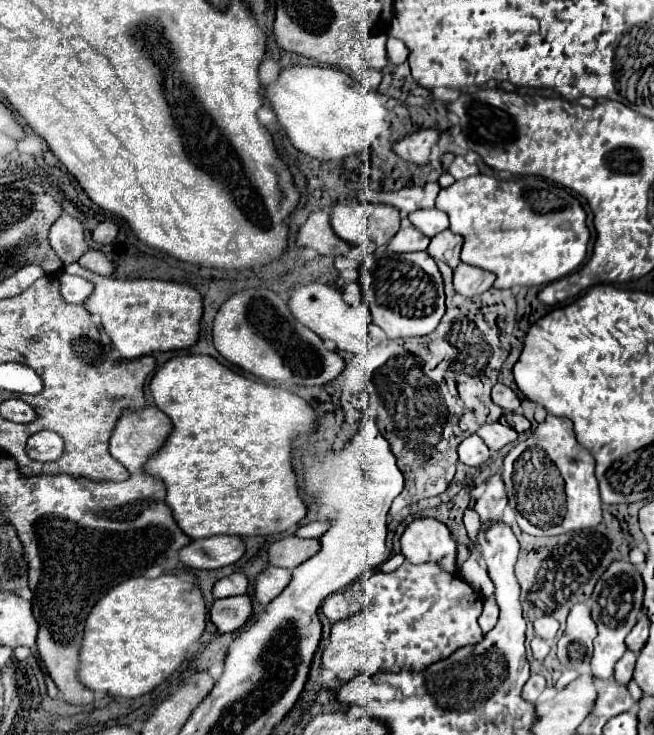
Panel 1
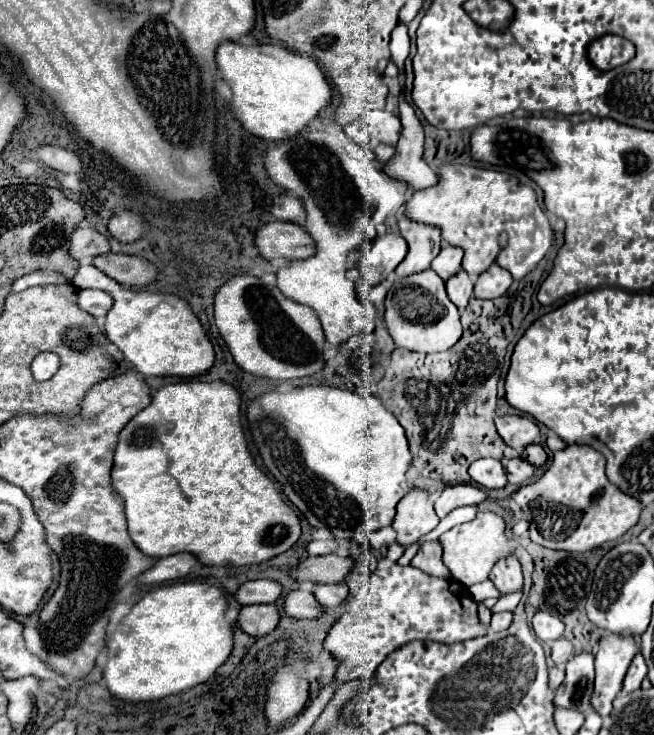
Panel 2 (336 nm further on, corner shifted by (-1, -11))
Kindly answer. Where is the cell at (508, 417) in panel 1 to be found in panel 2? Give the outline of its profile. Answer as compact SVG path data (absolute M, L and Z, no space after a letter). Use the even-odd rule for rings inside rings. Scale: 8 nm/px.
M529 444L529 446L521 452L521 458L523 458L523 460L529 460L533 466L541 466L541 464L545 464L547 454L545 454L545 450L543 450L539 444Z

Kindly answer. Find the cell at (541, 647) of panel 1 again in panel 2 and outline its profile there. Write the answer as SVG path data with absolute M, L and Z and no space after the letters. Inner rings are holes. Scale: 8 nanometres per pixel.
M559 638L559 640L555 640L551 644L551 658L553 658L553 662L555 662L557 668L561 668L571 656L573 656L573 646L571 646L569 640Z

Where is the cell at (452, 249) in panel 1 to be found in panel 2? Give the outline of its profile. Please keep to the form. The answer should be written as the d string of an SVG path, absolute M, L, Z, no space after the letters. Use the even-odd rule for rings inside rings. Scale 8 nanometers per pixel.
M459 270L455 276L451 276L451 278L445 282L445 288L447 288L449 300L451 300L459 310L465 308L465 304L469 302L471 294L473 294L473 282L469 280L469 276L467 276L465 270Z

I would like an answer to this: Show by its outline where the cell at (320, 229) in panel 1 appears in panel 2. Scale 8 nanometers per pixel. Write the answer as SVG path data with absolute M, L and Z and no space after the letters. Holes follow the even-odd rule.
M271 222L257 230L255 246L267 260L295 258L305 260L317 252L317 246L303 226L293 222Z

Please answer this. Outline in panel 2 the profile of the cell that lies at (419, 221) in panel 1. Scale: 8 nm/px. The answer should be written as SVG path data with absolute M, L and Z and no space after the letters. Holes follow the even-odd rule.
M443 244L441 252L439 252L437 258L433 260L431 268L433 268L443 280L447 280L449 276L453 276L453 274L461 268L461 258L463 258L463 250L461 250L459 246Z

